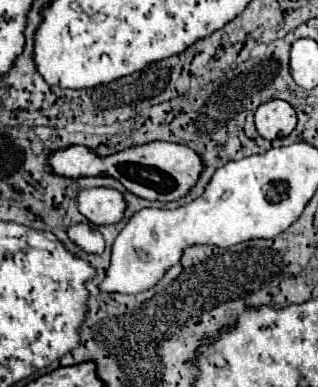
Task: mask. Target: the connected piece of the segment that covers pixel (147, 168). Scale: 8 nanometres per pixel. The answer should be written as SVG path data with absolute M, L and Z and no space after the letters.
M151 141L145 145L129 147L119 153L101 157L93 149L85 145L69 145L65 149L55 149L49 155L49 165L59 177L113 177L117 179L129 193L149 199L149 201L173 201L183 197L195 183L199 173L203 171L201 159L187 145L167 143L167 141Z

